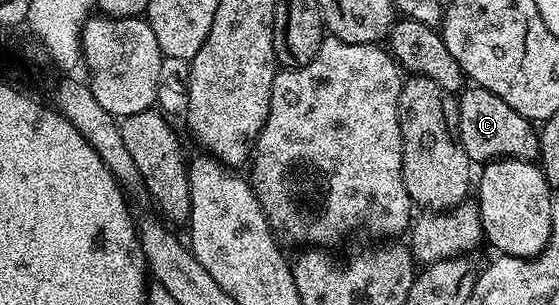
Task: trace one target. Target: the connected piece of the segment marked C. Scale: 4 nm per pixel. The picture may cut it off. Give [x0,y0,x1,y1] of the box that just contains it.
[458,86,538,162]

